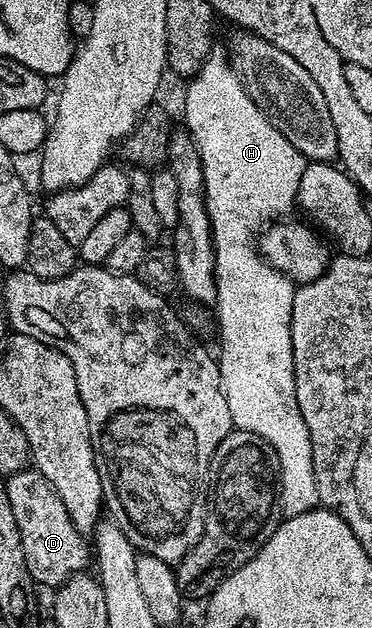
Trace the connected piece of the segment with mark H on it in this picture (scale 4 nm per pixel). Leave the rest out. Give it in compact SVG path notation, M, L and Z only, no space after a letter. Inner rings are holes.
M216 51L213 52L211 57L206 59L206 63L203 67L201 67L197 72L195 77L191 78L187 82L188 90L184 93L184 125L183 128L189 135L192 136L194 139L194 143L198 147L198 155L202 159L202 169L204 175L204 202L206 203L206 207L208 208L208 218L210 219L210 225L212 227L212 246L216 251L216 299L214 302L214 308L216 308L216 317L220 320L220 353L218 352L218 360L220 362L220 378L222 379L222 387L224 388L224 394L226 395L226 403L230 407L230 419L232 420L233 426L237 429L241 429L242 431L250 431L254 435L258 435L262 439L266 439L266 443L270 443L270 447L274 447L274 451L278 455L278 463L280 464L280 507L281 510L288 517L293 517L294 515L298 515L299 513L305 513L306 511L310 511L311 509L317 508L318 505L318 487L314 483L314 463L312 462L312 444L310 443L310 431L306 431L306 419L302 419L302 411L298 411L298 399L296 398L296 388L294 387L294 351L292 350L292 339L290 335L290 321L292 319L292 308L294 307L294 295L296 294L296 285L293 283L289 277L285 275L282 271L278 271L273 267L263 257L260 253L258 248L258 234L267 226L269 223L275 223L281 218L285 216L284 213L287 211L291 205L295 206L297 204L296 196L298 195L298 183L302 180L302 171L304 170L304 166L306 164L306 158L301 155L298 151L298 147L294 147L294 143L290 143L290 139L286 139L286 135L282 135L282 131L278 131L275 127L272 126L270 123L270 119L267 117L266 114L260 110L259 107L254 103L254 99L250 99L250 95L246 91L246 87L240 82L240 77L236 73L235 69L232 68L229 58L225 56L223 52Z

